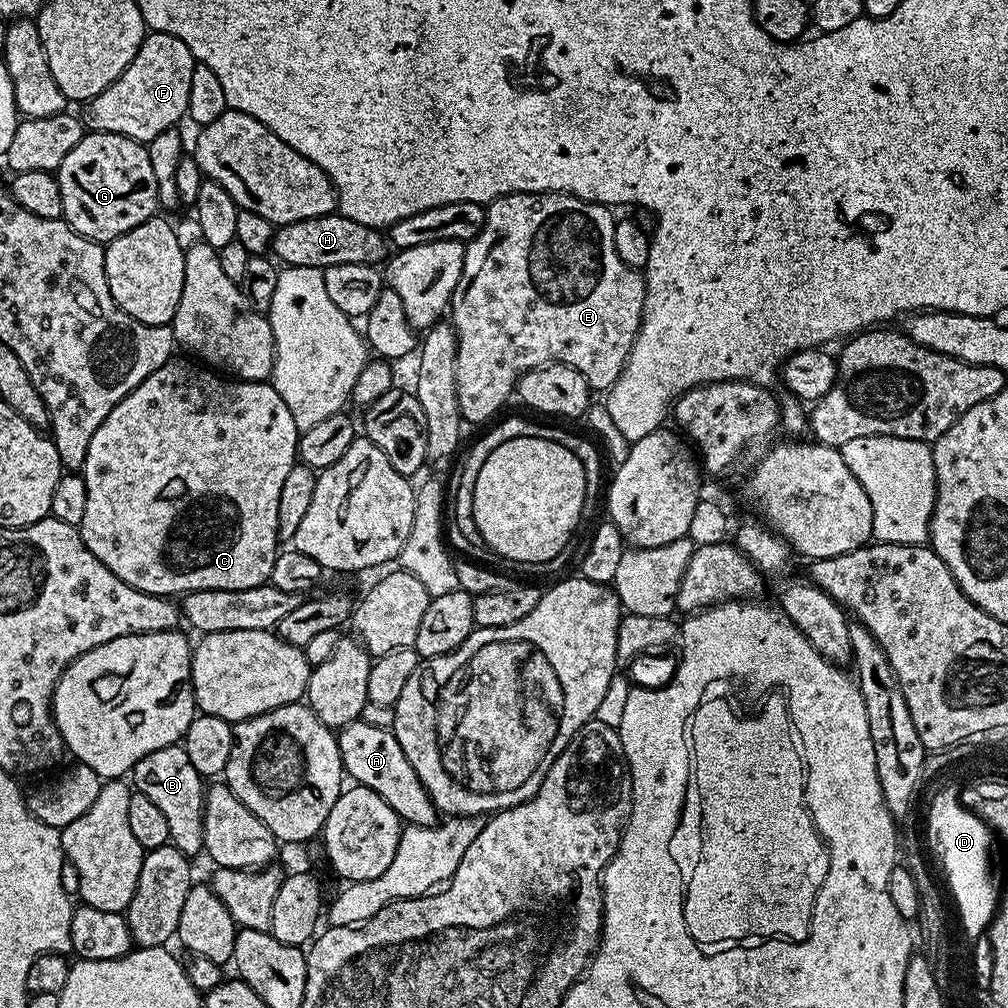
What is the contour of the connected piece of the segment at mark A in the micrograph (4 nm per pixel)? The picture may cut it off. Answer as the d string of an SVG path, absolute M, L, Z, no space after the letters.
M359 719L339 729L338 739L345 773L351 779L353 776L356 779L353 781L359 787L374 790L374 794L378 794L378 798L382 798L382 802L386 802L386 806L390 806L390 810L394 810L394 814L398 814L405 825L430 826L437 823L438 813L432 804L432 797L428 795L426 786L422 786L414 766L410 766L392 731L370 726Z

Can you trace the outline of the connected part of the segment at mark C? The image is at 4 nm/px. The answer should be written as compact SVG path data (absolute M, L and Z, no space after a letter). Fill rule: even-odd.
M167 360L130 394L126 394L126 398L122 398L122 402L118 402L110 414L106 414L106 422L102 422L102 426L94 430L94 438L90 438L90 450L86 450L86 462L82 469L86 482L86 515L78 526L82 542L86 542L90 554L94 554L94 558L98 558L106 570L118 574L122 582L146 594L165 598L176 598L194 590L250 590L271 581L278 545L281 543L278 534L278 497L282 495L286 474L290 474L290 470L298 463L300 447L301 431L296 427L286 402L282 402L278 390L274 390L271 383L225 378L188 360Z

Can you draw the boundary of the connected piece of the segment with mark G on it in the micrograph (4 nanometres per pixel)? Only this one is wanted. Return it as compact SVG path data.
M88 132L74 146L74 150L70 150L70 154L66 154L66 158L62 158L62 166L57 168L55 173L58 186L62 190L62 210L63 221L78 234L82 234L87 240L95 240L97 242L107 242L118 238L122 234L126 234L130 230L134 230L134 226L142 226L142 222L153 219L157 215L160 208L160 199L158 198L158 178L154 178L154 170L150 166L150 154L147 147L139 140L131 140L122 134L106 134L105 132Z

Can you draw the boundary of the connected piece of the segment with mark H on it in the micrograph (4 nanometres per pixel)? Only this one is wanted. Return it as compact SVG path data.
M333 214L277 227L272 237L271 251L276 252L275 259L281 265L289 268L310 266L323 270L347 264L379 265L389 255L390 244L381 229L369 228L362 222L354 222L354 218Z

